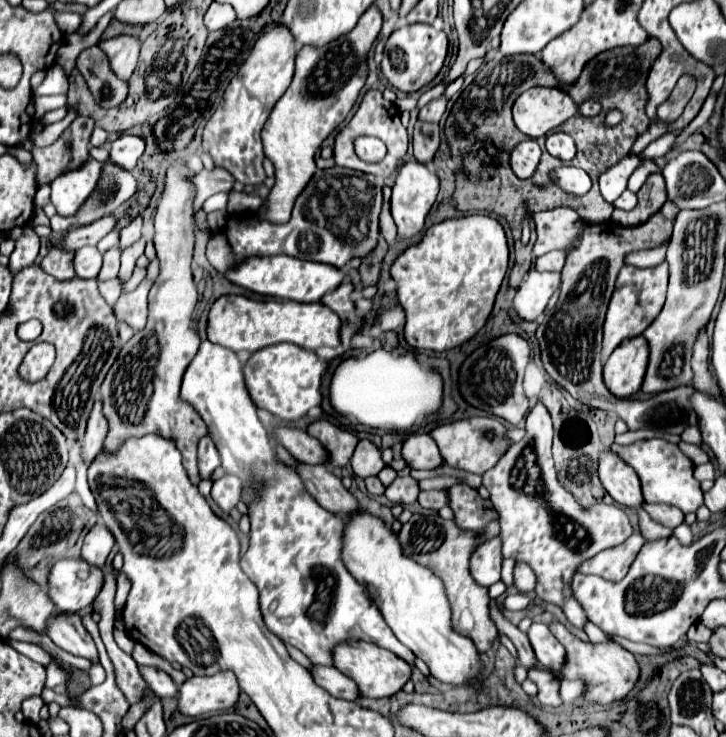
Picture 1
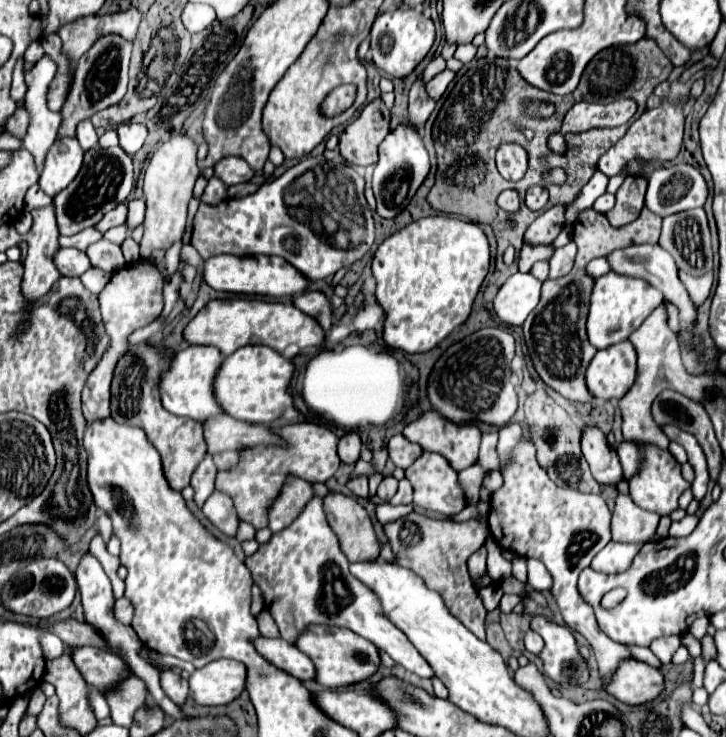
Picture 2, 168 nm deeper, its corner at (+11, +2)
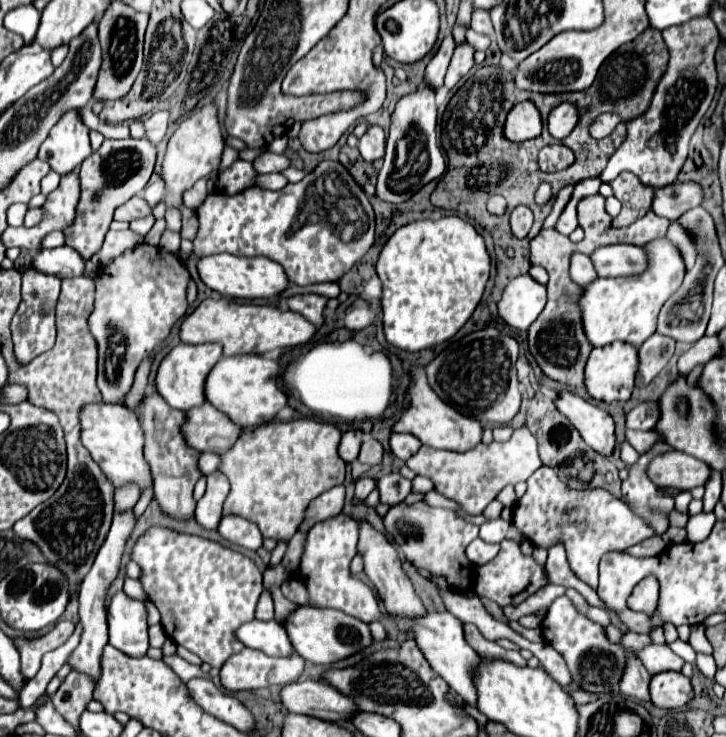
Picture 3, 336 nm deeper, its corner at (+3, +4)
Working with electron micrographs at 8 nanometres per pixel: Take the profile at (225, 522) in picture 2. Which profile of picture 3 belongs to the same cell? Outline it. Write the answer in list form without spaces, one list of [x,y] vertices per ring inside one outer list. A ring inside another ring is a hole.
[[[234,515],[222,517],[220,527],[218,527],[218,533],[220,533],[226,541],[230,541],[230,543],[234,543],[234,545],[240,545],[240,547],[244,547],[244,549],[258,551],[258,549],[262,547],[260,529],[258,529],[254,523],[242,519],[242,517],[234,517]]]

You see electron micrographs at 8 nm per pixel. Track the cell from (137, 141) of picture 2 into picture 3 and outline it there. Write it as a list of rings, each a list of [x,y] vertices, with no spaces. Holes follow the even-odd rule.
[[[156,111],[152,117],[148,117],[144,121],[144,127],[146,127],[146,137],[152,141],[152,143],[160,143],[166,135],[166,129],[168,129],[168,117],[170,113],[168,111]]]

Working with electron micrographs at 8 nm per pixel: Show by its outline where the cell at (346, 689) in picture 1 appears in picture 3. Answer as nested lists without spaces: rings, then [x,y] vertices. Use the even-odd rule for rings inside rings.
[[[248,621],[236,629],[236,639],[244,647],[262,651],[266,655],[290,655],[294,651],[284,627],[278,621]]]

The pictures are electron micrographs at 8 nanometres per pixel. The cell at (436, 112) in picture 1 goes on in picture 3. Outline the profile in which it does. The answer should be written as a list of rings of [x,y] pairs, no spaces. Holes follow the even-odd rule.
[[[464,41],[462,45],[458,45],[454,49],[454,55],[452,55],[452,61],[450,61],[450,67],[448,67],[448,73],[446,73],[446,79],[444,79],[444,87],[446,89],[452,89],[472,67],[474,67],[474,47]]]

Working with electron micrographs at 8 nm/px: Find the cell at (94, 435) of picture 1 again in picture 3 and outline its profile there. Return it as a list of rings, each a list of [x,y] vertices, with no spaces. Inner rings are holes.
[[[140,243],[106,263],[94,277],[96,297],[88,329],[98,343],[98,389],[104,401],[120,403],[130,391],[138,365],[162,343],[172,325],[186,315],[190,275],[176,253]]]

